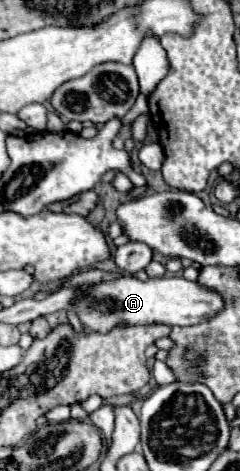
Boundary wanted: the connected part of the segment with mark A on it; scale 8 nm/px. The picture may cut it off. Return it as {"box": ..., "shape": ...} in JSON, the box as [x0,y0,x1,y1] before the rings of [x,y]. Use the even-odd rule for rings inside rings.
{"box":[74,276,224,332],"shape":[[[162,276],[140,282],[136,278],[118,278],[112,282],[100,282],[84,286],[86,296],[74,304],[82,324],[94,332],[108,332],[114,326],[134,324],[170,324],[192,326],[214,318],[224,308],[224,298],[200,282],[186,280],[182,276]]]}

